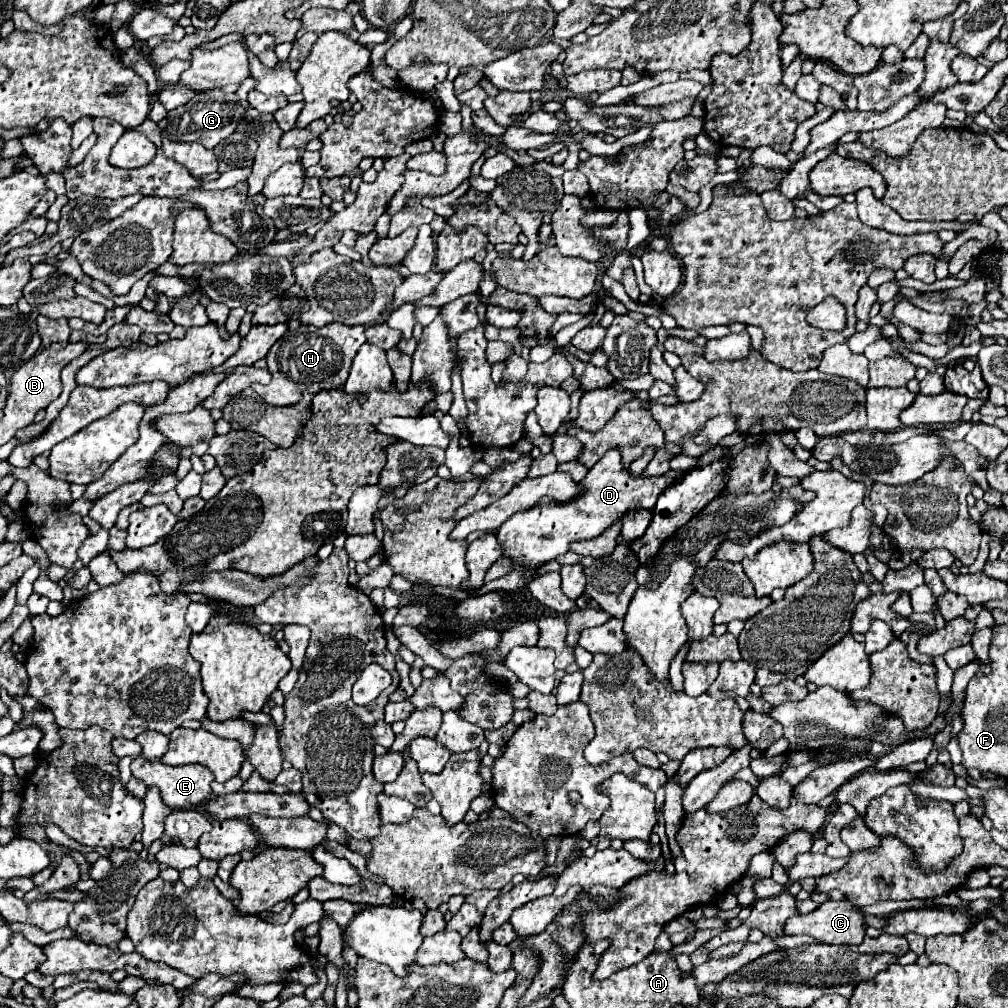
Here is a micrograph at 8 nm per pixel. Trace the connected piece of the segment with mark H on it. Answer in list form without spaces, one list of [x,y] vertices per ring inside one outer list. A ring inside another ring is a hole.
[[[302,324],[298,330],[288,330],[268,352],[266,362],[272,374],[270,384],[252,384],[258,396],[270,406],[292,406],[302,398],[302,392],[320,392],[344,388],[352,360],[360,346],[366,342],[368,326],[326,324],[324,328]],[[342,352],[342,356],[340,356]]]

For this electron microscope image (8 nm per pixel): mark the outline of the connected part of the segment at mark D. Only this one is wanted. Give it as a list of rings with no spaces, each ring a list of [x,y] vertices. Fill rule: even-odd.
[[[612,448],[598,460],[598,464],[590,468],[586,478],[582,480],[584,492],[580,498],[568,504],[554,504],[554,500],[544,498],[538,506],[514,514],[500,526],[498,542],[504,548],[504,556],[510,556],[514,560],[514,568],[526,566],[530,568],[528,574],[532,574],[540,564],[546,564],[556,556],[568,552],[568,546],[572,542],[600,536],[600,532],[608,530],[626,512],[652,510],[660,492],[664,492],[664,488],[668,488],[680,476],[680,470],[668,470],[662,476],[632,476],[622,464],[620,450]],[[546,534],[552,534],[552,538],[544,538]]]

